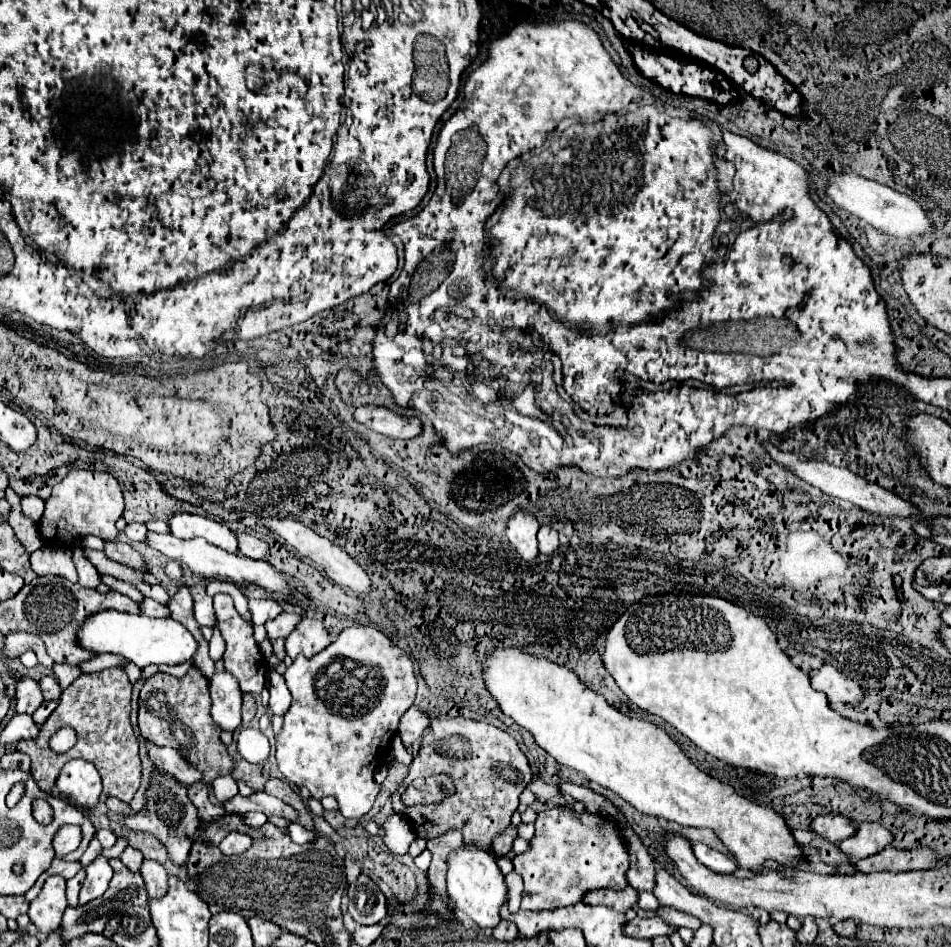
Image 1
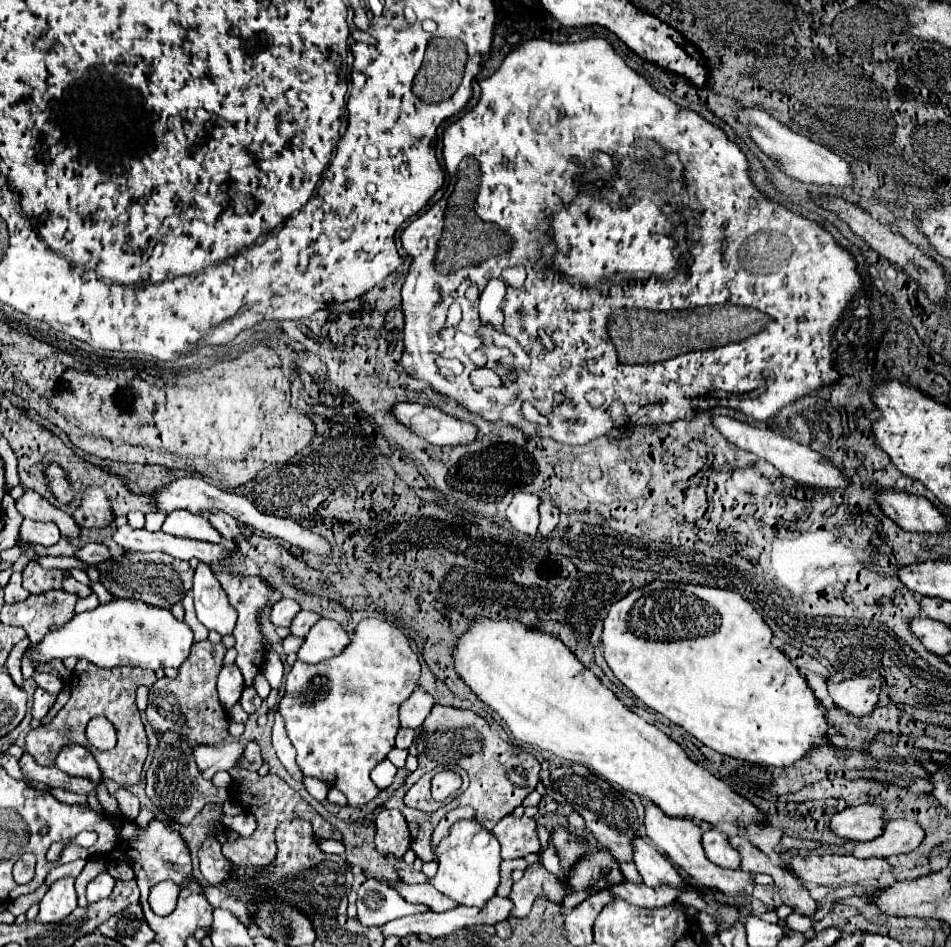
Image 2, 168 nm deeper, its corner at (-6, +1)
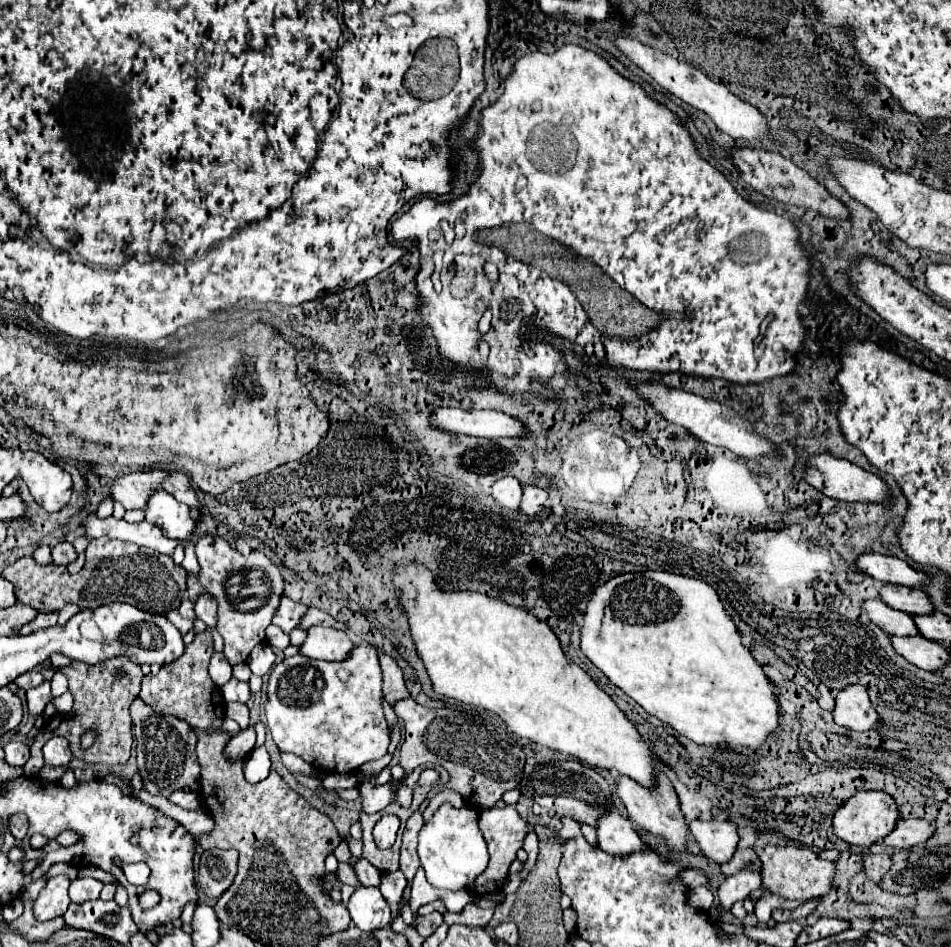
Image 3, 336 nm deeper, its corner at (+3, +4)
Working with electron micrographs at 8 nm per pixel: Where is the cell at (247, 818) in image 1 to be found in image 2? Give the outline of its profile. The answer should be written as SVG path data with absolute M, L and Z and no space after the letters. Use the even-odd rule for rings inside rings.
M247 811L237 815L237 817L223 817L223 823L225 823L225 827L235 829L239 835L249 835L251 831L257 829L255 817L251 813L247 813Z

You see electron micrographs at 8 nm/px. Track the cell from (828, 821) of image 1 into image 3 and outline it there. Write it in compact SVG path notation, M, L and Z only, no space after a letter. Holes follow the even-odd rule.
M858 792L854 794L854 798L850 798L846 804L842 804L838 808L838 812L834 814L834 834L838 838L842 838L848 844L854 846L862 846L862 848L870 848L874 842L880 842L882 838L886 838L896 822L898 822L900 814L898 814L898 806L894 802L894 798L886 792Z

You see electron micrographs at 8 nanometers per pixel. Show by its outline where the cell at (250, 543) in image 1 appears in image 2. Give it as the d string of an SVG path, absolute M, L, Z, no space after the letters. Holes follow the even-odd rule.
M217 513L217 515L209 515L209 521L211 525L229 541L237 541L237 539L247 539L243 533L241 533L241 527L239 523L227 515L227 513Z

